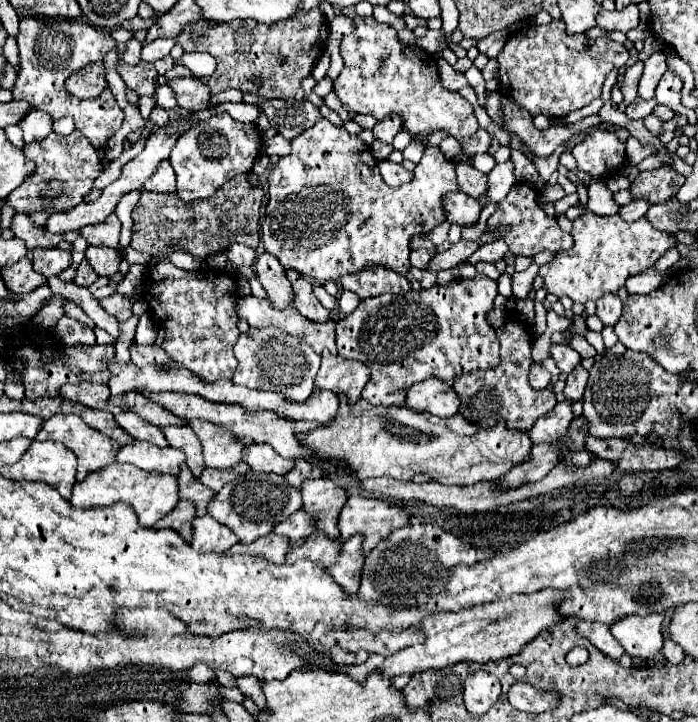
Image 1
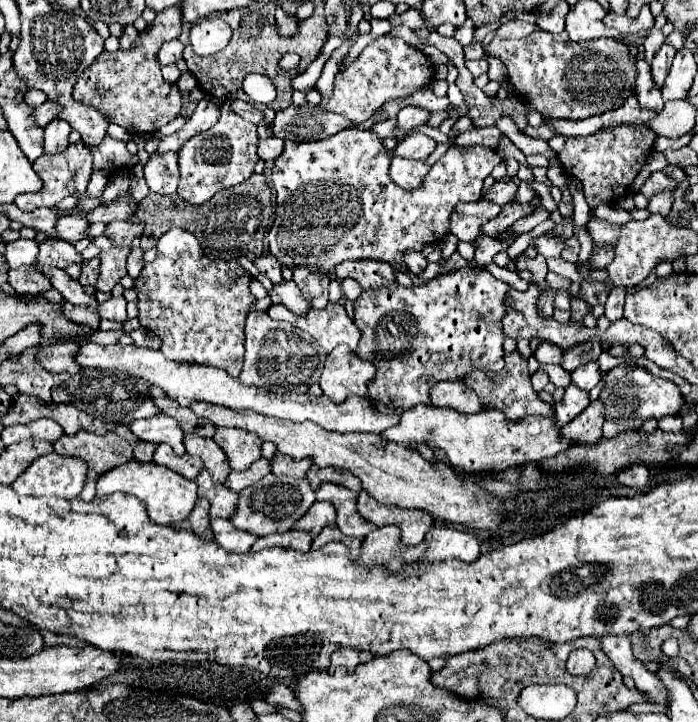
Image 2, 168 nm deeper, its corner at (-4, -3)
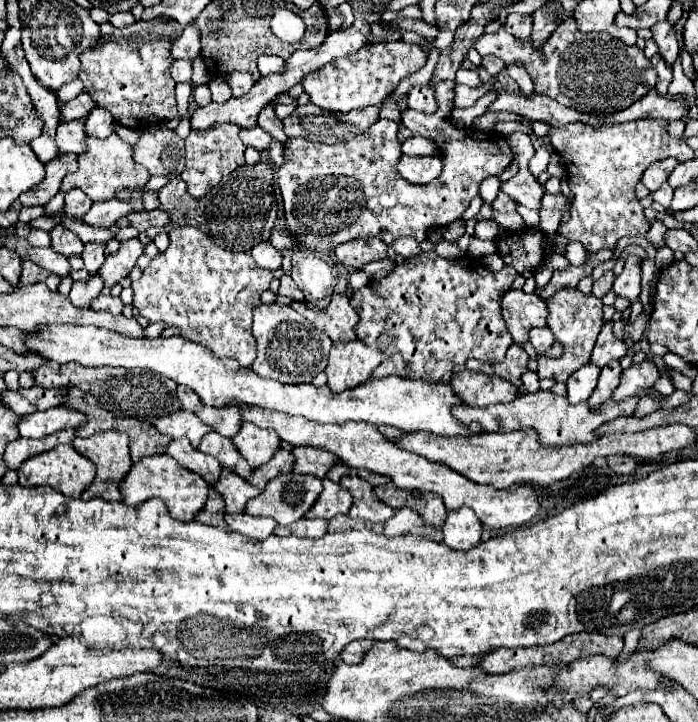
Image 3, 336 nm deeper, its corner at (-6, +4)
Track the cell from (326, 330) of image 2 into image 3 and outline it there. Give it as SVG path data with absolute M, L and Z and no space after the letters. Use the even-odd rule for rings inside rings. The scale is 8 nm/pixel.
M332 295L332 301L328 305L328 309L322 309L318 313L310 311L304 303L294 301L292 307L296 311L300 311L304 317L312 319L312 323L316 325L318 331L326 333L332 341L346 341L346 339L356 339L354 327L360 321L358 313L350 307L348 297L346 295Z

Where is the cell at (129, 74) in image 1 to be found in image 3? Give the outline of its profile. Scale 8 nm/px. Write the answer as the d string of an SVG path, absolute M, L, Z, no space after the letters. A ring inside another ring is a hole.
M156 17L150 21L136 21L128 31L114 31L112 37L102 37L98 47L80 55L80 79L84 91L94 99L96 107L112 113L118 125L138 129L152 127L162 121L174 119L176 99L174 81L170 77L170 45L182 33L180 23L168 17Z

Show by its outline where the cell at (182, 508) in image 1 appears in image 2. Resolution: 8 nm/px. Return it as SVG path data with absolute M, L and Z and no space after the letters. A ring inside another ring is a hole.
M200 498L194 506L194 510L190 512L190 516L180 522L180 524L174 524L176 528L184 528L184 530L192 530L196 532L198 536L202 538L214 538L212 530L210 530L210 516L208 516L208 510L210 510L210 502L206 498Z

